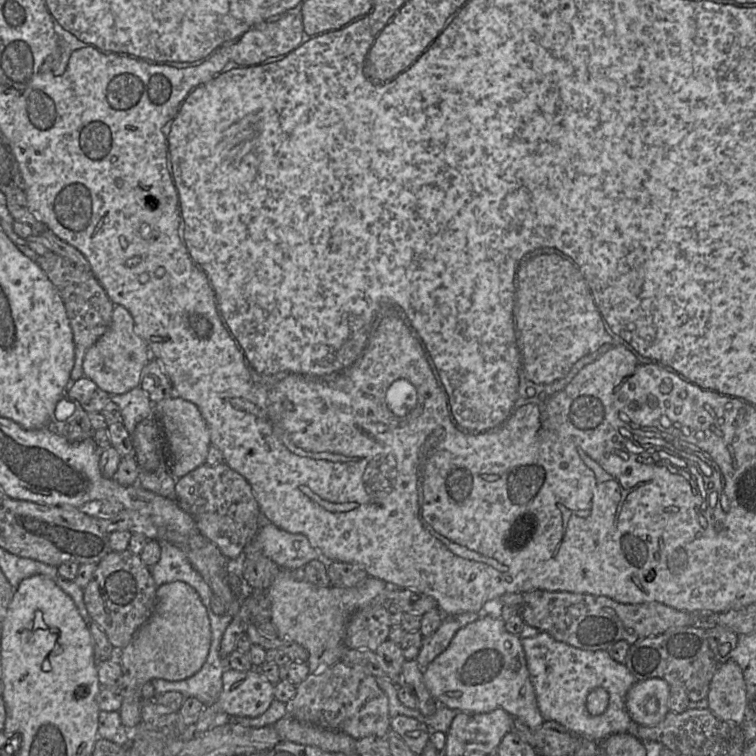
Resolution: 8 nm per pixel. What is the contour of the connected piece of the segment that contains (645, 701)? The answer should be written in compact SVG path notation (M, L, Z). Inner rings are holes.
M660 678L636 681L625 698L631 719L638 725L647 727L660 723L669 712L669 686Z

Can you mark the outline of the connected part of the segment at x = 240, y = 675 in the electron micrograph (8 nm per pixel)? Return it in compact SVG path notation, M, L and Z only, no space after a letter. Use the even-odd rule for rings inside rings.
M227 668L223 673L222 681L223 689L218 701L210 707L205 707L193 727L194 732L204 733L208 731L216 725L219 719L228 719L235 716L259 717L267 711L275 699L275 685L270 683L256 668L248 671L237 671Z

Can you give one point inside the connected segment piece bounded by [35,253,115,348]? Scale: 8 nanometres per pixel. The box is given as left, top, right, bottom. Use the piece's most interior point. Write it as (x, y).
(89, 309)

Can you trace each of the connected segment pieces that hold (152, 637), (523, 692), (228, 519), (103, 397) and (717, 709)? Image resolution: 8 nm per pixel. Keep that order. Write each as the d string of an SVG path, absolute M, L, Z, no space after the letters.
M182 581L158 587L151 616L118 656L123 673L124 698L119 710L122 724L128 730L134 730L142 722L142 687L145 683L153 679L180 681L193 676L205 663L211 641L210 619L196 590Z
M481 615L476 621L469 623L463 628L459 629L456 632L455 636L452 638L449 646L423 670L423 678L427 689L430 691L435 700L439 704L444 705L448 708L472 713L489 713L495 709L502 708L514 718L523 721L530 728L539 728L545 721L538 707L536 692L528 670L525 651L521 643L521 638L520 636L514 635L507 631L505 627L505 621L501 617Z
M225 463L201 465L177 479L175 500L194 519L200 533L214 543L231 562L239 563L245 548L262 525L262 514L249 483Z
M83 376L75 382L71 382L66 396L79 402L87 413L101 413L110 401L111 395L101 390L92 380Z
M733 660L719 664L707 697L710 711L719 719L741 726L749 717L750 702L739 665Z

